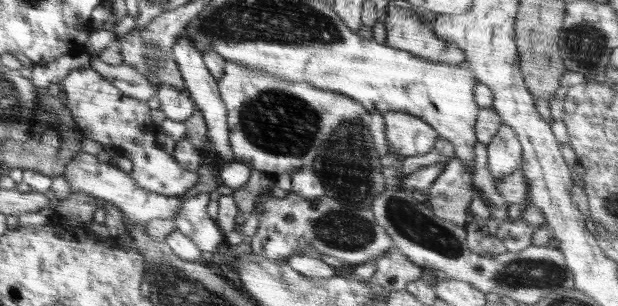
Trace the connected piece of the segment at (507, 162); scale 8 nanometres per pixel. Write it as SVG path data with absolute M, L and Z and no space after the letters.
M501 124L499 132L487 144L487 155L486 167L494 180L499 180L521 166L522 145L508 124Z

